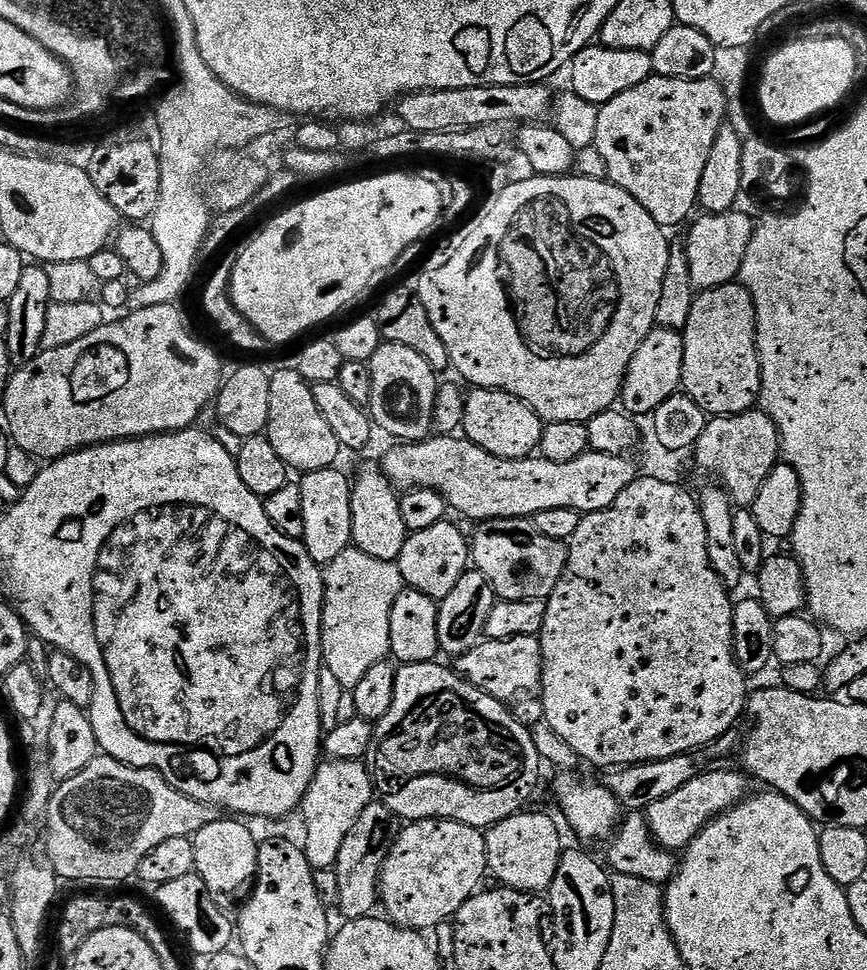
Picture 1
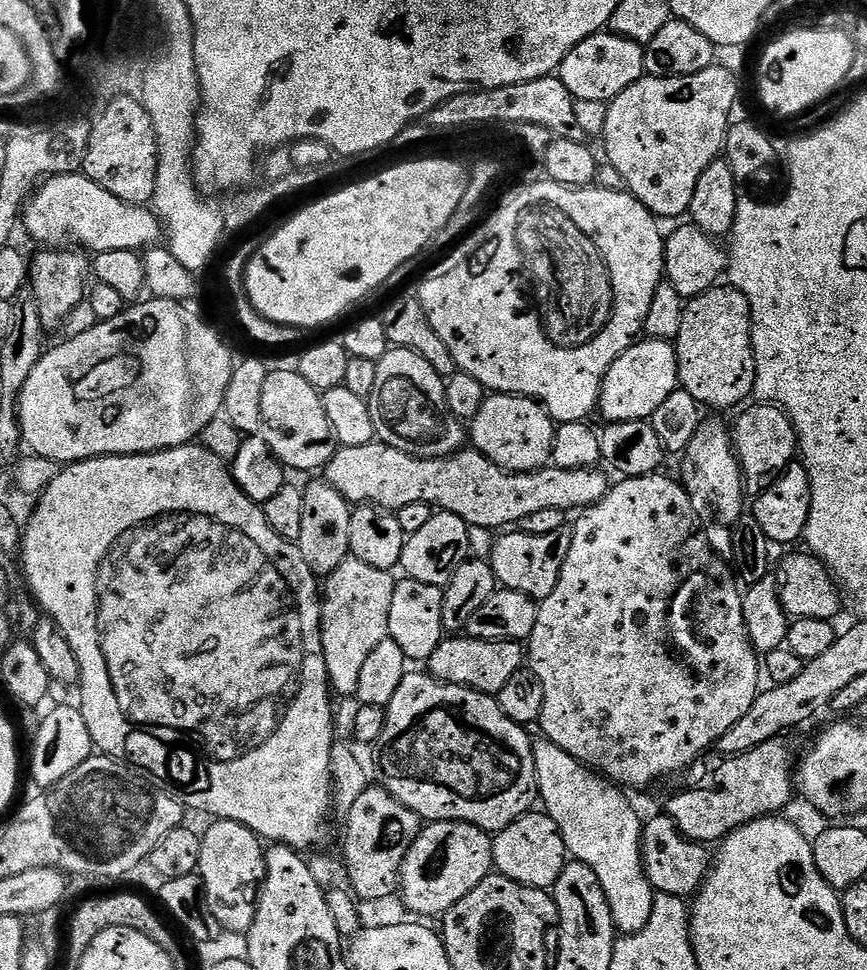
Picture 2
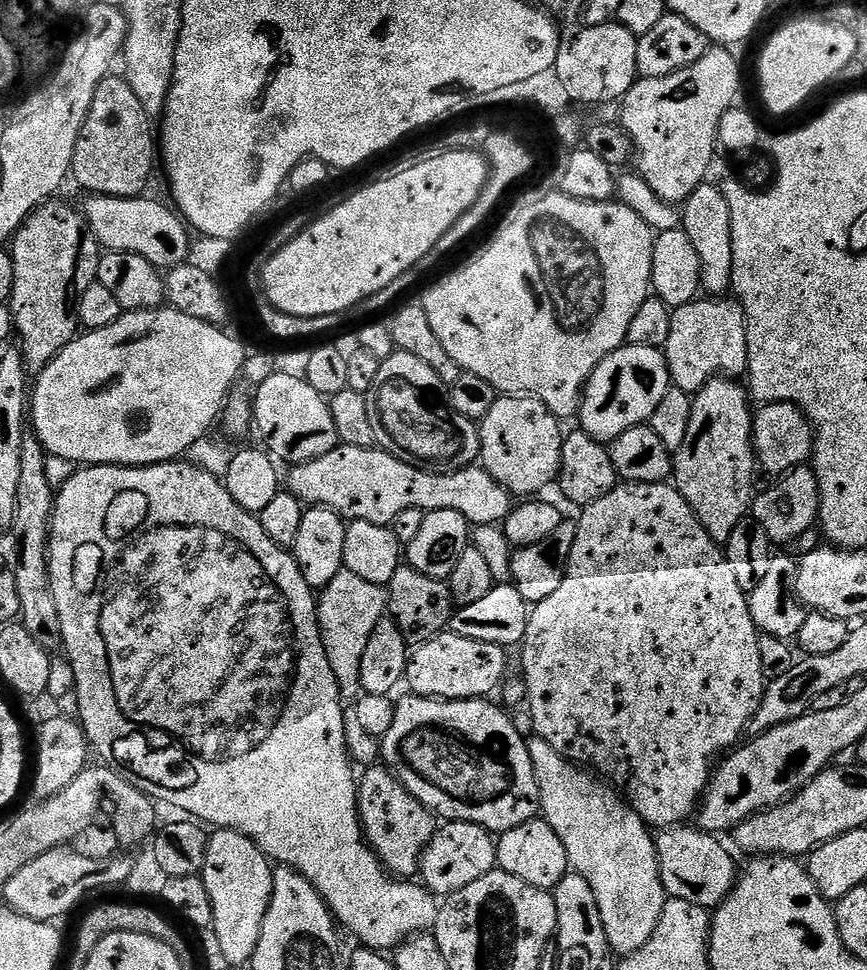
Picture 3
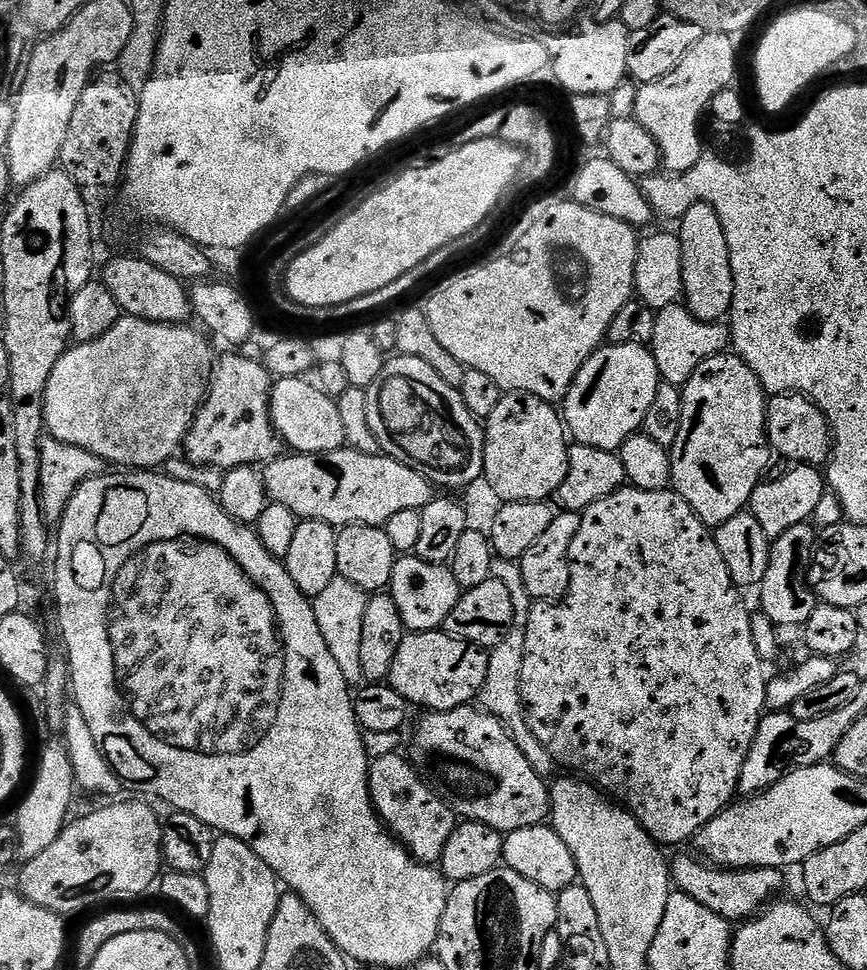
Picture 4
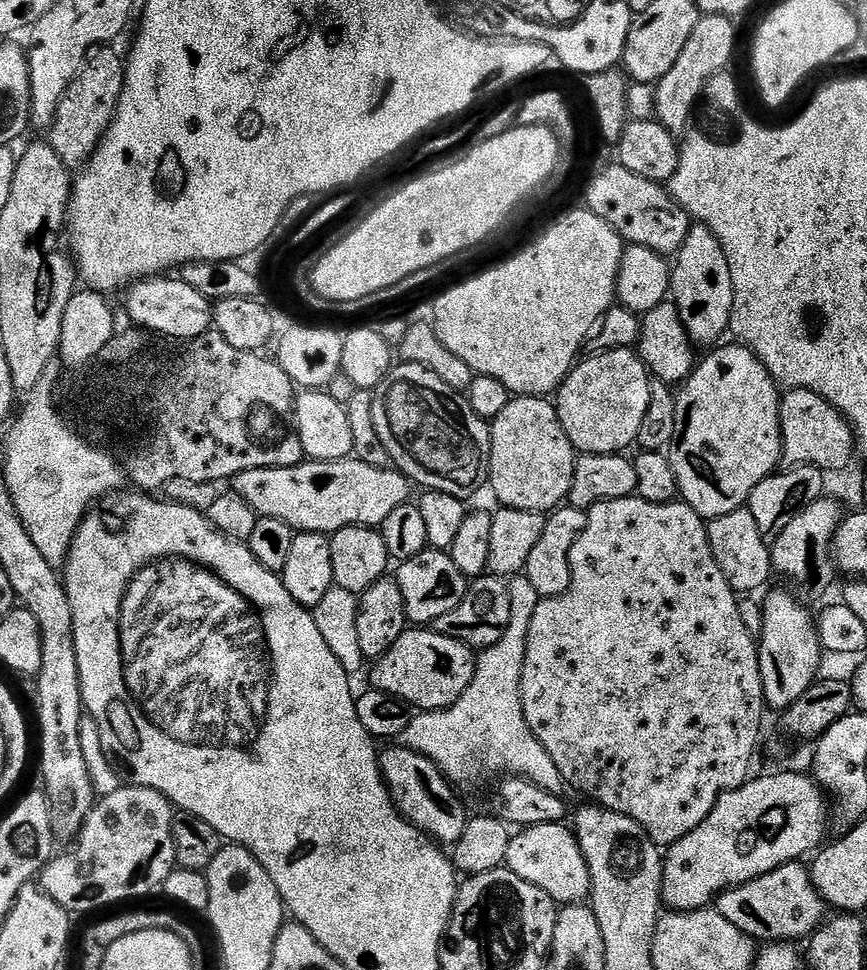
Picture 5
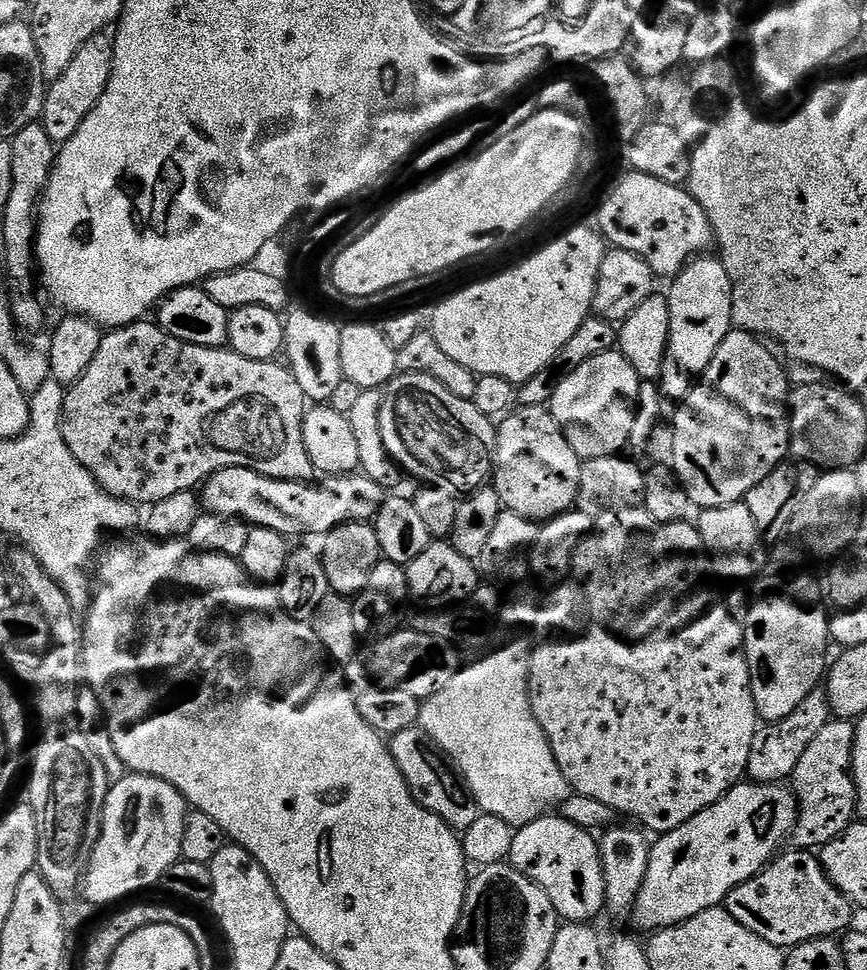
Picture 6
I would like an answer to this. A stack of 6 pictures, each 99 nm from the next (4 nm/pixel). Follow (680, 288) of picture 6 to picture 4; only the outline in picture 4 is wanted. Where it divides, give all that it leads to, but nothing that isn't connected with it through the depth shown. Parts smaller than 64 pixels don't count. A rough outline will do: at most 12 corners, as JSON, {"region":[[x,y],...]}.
{"region":[[709,204],[682,213],[683,303],[694,318],[732,311],[734,270]]}

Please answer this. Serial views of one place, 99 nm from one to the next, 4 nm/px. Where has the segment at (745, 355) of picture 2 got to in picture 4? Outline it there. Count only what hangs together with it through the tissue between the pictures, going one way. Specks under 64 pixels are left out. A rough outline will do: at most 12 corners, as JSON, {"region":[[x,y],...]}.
{"region":[[683,303],[656,313],[650,347],[663,383],[682,386],[730,332]]}

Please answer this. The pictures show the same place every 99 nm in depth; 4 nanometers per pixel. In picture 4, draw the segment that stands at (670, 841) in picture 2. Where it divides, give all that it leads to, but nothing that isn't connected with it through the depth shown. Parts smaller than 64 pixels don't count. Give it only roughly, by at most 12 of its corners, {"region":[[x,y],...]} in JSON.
{"region":[[680,856],[679,891],[729,922],[753,919],[777,895],[778,868],[721,870]]}

